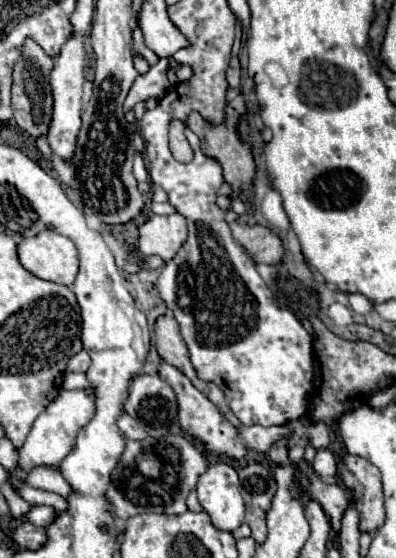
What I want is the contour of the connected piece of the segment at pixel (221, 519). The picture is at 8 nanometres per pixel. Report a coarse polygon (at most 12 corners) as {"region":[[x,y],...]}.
{"region":[[214,463],[198,479],[198,501],[216,529],[244,521],[238,475]]}

